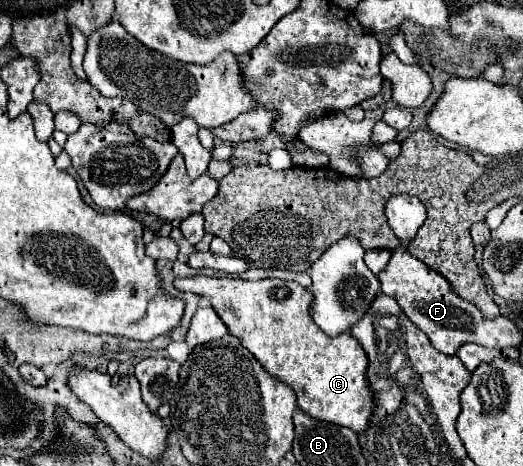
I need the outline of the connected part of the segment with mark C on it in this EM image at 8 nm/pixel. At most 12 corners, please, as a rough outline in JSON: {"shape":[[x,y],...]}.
{"shape":[[179,278],[317,420],[363,434],[369,358],[293,280]]}

